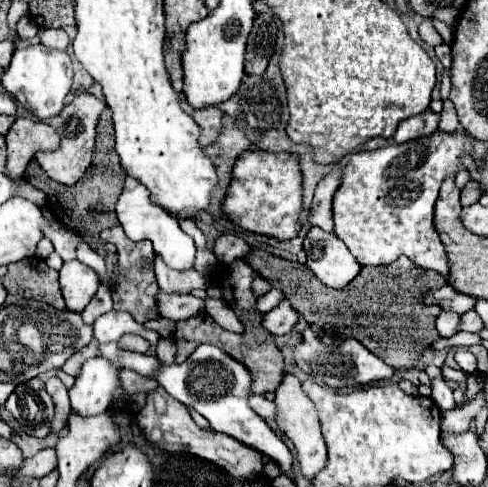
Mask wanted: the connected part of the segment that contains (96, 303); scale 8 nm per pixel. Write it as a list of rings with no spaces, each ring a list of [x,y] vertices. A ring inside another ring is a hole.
[[[104,284],[98,288],[96,296],[92,298],[92,302],[84,308],[82,312],[82,320],[86,324],[94,324],[94,320],[106,312],[112,310],[112,296],[110,296],[110,288],[104,288]]]

